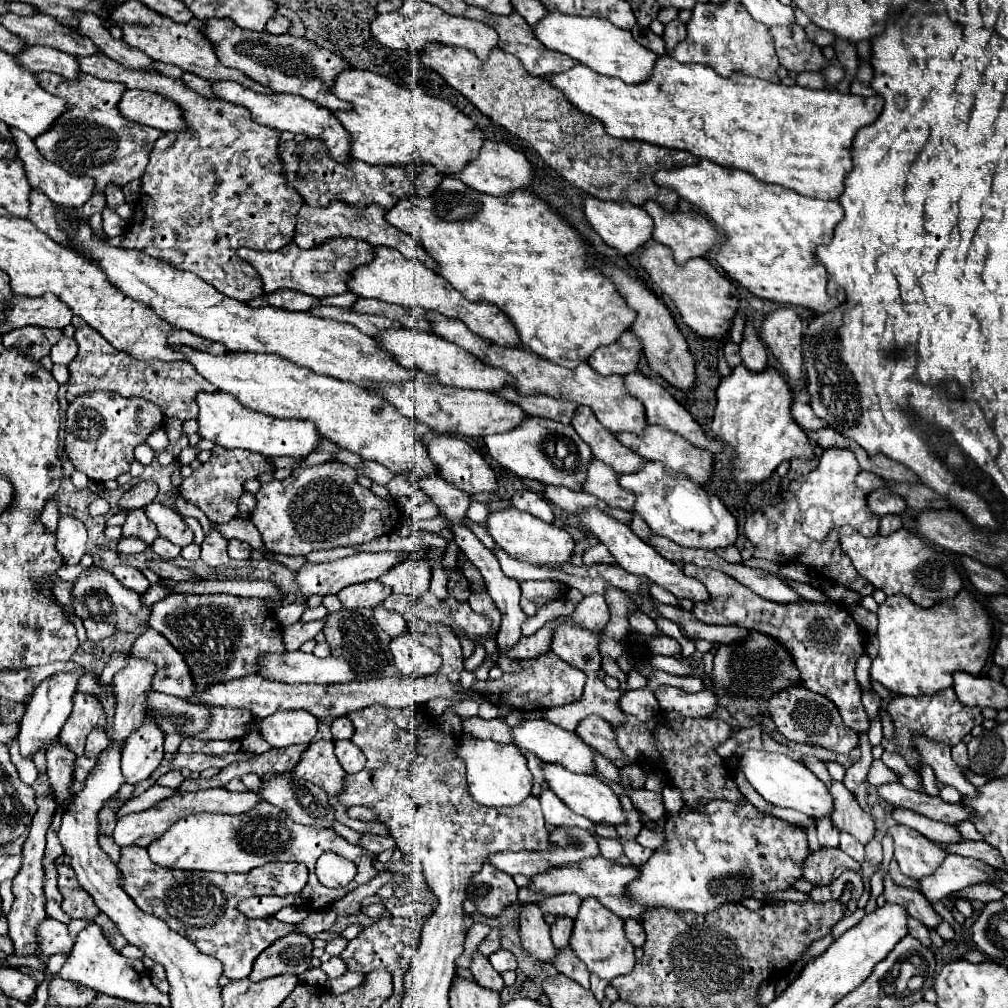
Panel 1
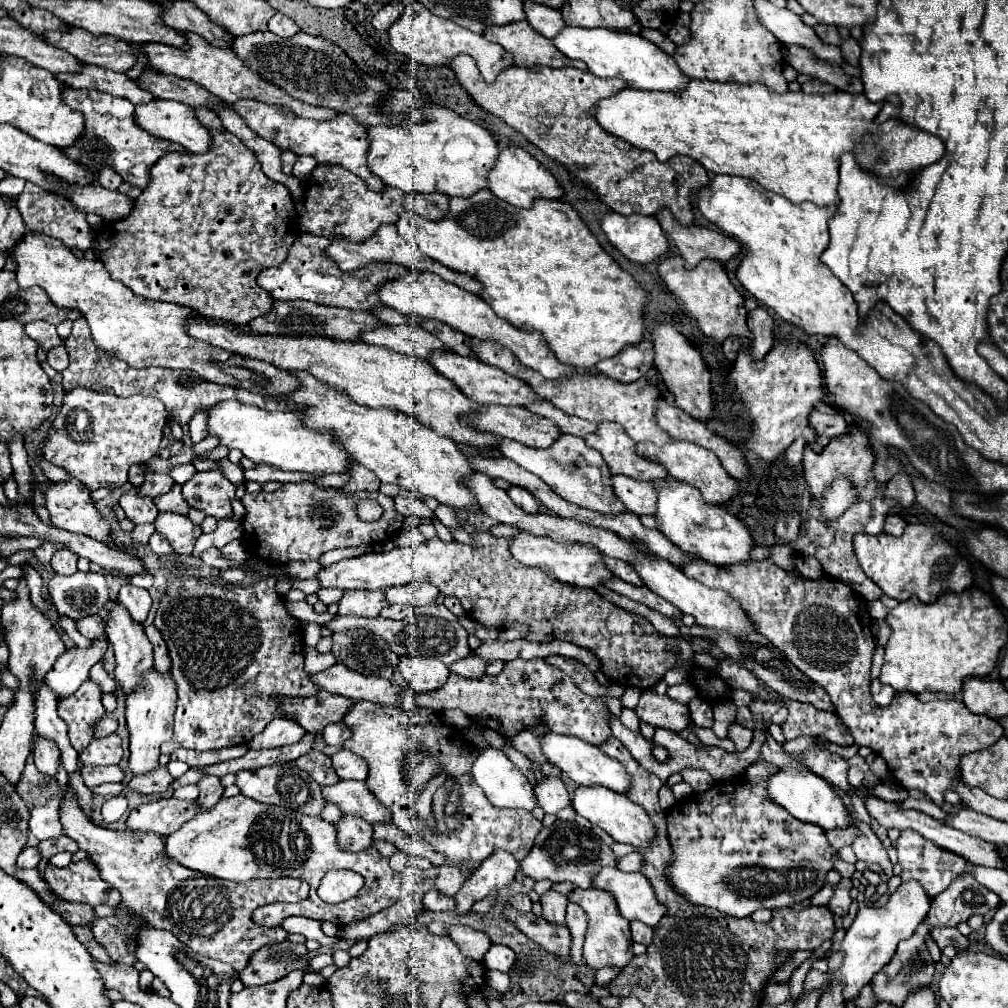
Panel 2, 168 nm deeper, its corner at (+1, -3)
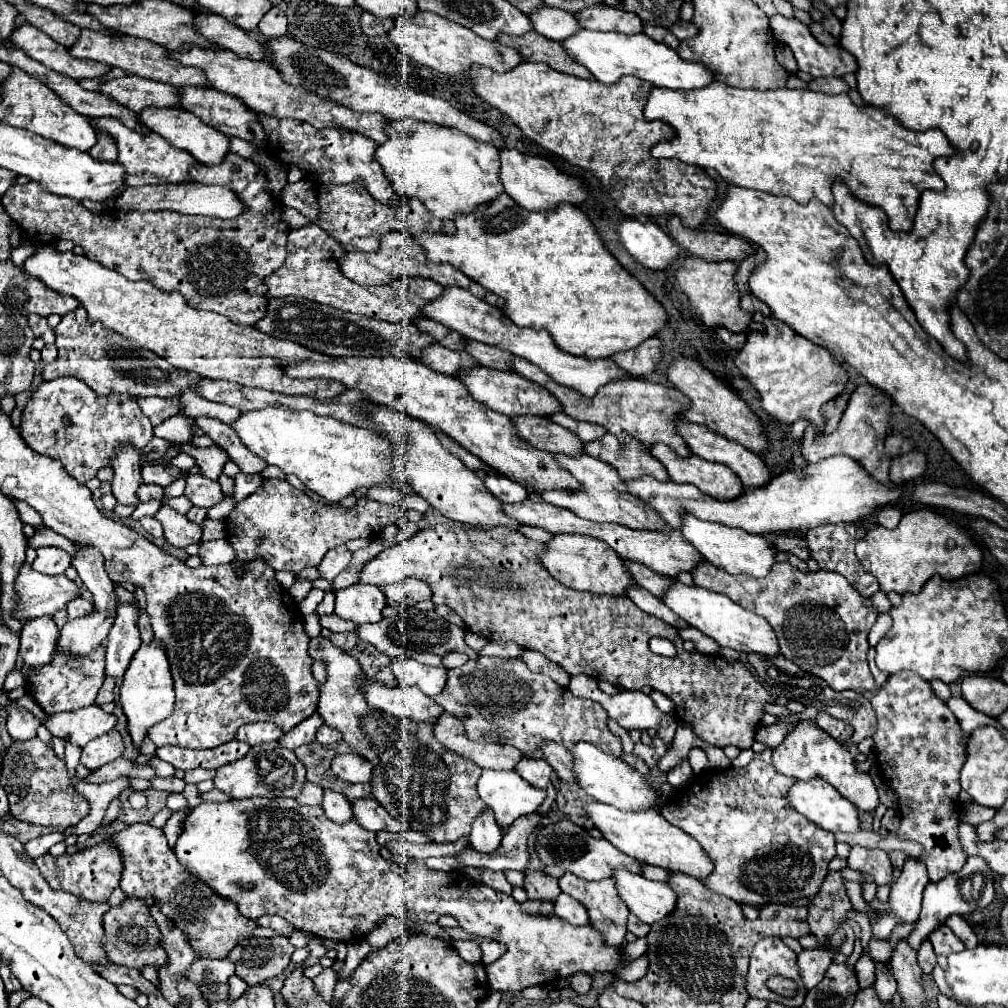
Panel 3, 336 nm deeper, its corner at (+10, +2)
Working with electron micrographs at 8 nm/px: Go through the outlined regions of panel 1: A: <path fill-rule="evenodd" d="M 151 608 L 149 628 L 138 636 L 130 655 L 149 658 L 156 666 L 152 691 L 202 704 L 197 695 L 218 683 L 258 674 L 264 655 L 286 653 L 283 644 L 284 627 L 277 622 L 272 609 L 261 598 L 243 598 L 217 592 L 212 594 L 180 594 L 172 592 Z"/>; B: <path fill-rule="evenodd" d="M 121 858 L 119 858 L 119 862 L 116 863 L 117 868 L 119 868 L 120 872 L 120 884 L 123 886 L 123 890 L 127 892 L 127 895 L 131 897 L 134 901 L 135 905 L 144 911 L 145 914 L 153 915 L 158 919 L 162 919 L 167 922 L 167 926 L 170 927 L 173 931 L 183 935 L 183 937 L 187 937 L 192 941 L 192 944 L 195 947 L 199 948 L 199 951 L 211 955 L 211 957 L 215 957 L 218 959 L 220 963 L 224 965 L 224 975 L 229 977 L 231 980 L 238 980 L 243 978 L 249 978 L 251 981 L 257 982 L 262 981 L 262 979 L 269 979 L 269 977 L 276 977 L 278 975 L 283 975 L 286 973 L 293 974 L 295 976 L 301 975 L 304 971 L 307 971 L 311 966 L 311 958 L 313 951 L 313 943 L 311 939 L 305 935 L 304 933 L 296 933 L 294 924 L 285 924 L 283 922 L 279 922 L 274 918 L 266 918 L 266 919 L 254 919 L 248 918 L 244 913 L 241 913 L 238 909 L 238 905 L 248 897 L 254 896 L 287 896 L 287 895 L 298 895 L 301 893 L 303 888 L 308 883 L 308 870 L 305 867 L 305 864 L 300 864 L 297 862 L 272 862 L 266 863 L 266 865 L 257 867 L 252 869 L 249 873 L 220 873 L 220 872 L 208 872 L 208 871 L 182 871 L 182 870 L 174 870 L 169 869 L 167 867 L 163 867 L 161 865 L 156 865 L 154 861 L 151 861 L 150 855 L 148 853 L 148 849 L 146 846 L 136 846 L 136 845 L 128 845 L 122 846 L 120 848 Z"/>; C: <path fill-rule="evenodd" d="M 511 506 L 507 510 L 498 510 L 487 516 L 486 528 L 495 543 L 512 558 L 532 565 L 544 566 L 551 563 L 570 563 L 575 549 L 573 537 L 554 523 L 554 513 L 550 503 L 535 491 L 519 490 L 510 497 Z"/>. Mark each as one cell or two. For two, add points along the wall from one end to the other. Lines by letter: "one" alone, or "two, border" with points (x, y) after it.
A: two, border (150, 626), (181, 655), (189, 669), (194, 694), (186, 699)
B: two, border (294, 932), (281, 936), (263, 951), (254, 960), (251, 970), (247, 975), (248, 977)
C: two, border (512, 506), (528, 512), (540, 520), (553, 523)

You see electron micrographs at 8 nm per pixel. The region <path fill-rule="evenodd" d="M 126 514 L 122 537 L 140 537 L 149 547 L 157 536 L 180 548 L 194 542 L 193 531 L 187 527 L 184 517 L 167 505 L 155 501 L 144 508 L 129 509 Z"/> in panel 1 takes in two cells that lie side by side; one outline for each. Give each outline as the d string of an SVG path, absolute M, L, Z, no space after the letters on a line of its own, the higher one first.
M157 501L144 508L147 517L155 523L159 536L168 539L180 548L194 542L193 531L187 527L184 517L176 513L174 509Z
M145 508L129 509L126 511L126 521L122 525L122 537L140 537L150 547L159 536L155 523L147 517Z

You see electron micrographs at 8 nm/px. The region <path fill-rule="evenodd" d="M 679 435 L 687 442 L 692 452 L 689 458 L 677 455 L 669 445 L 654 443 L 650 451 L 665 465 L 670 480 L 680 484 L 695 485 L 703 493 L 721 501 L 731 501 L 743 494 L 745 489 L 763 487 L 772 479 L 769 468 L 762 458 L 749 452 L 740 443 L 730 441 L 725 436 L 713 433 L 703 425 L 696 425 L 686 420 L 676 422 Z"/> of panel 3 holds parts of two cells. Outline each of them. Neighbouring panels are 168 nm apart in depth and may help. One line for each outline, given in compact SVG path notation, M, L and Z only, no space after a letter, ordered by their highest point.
M686 420L676 422L676 426L679 435L687 442L687 446L690 452L692 452L692 455L699 456L705 459L705 461L711 461L712 463L729 467L729 469L741 479L745 489L763 487L772 479L769 468L766 467L762 458L759 458L758 455L754 455L753 452L749 452L748 449L743 447L740 443L730 441L725 436L713 433L713 431L710 431L707 427L703 427L703 425L696 425L696 423Z
M663 442L654 443L650 451L665 465L671 481L695 485L703 493L721 501L737 499L745 490L741 479L725 465L692 454L689 458L680 457Z

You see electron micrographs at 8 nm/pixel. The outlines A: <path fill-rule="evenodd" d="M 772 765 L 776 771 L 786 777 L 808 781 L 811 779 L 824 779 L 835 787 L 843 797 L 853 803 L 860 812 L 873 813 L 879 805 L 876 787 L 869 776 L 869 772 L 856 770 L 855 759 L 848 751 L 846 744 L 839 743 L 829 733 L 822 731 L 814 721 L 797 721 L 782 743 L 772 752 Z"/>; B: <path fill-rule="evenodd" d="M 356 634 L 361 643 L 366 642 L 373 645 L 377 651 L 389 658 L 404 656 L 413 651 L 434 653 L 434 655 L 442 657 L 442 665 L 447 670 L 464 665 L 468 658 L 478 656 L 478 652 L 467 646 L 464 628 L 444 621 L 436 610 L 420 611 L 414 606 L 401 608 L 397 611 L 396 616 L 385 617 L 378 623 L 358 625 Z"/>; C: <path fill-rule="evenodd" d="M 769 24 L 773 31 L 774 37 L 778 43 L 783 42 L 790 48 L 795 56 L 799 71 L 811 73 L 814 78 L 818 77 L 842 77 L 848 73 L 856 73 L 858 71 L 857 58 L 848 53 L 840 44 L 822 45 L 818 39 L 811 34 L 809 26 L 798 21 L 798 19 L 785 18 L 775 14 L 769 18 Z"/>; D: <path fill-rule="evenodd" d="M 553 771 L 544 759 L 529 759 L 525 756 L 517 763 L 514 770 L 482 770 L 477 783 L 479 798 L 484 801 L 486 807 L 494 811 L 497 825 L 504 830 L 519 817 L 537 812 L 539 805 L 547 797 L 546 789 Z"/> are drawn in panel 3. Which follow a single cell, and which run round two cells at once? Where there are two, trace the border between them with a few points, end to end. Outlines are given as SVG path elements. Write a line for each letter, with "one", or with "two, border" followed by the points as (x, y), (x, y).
A: one
B: two, border (442, 657), (446, 653), (452, 652), (464, 653), (468, 657)
C: one
D: two, border (513, 770), (531, 785), (545, 790)

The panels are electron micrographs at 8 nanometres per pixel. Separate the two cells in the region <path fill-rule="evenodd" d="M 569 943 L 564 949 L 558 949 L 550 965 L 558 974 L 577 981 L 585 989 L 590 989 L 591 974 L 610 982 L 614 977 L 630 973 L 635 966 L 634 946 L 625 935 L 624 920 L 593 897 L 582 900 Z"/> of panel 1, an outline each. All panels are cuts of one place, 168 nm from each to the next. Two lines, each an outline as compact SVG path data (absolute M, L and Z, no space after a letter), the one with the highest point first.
M593 897L582 900L569 943L588 971L608 982L630 973L635 966L634 946L625 935L624 920Z
M570 945L564 949L558 949L554 960L550 961L550 965L558 971L558 974L566 975L577 981L583 988L590 989L591 972L587 970Z

